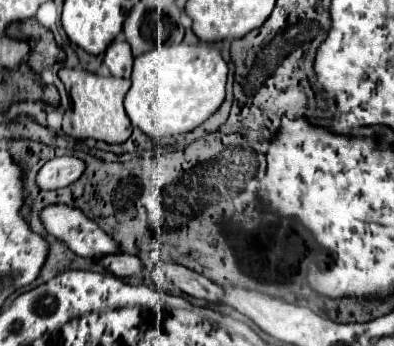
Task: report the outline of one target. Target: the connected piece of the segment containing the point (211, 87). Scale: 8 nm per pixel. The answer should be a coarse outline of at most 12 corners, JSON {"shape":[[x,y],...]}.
{"shape":[[205,43],[135,57],[131,123],[155,139],[223,103],[227,63]]}

